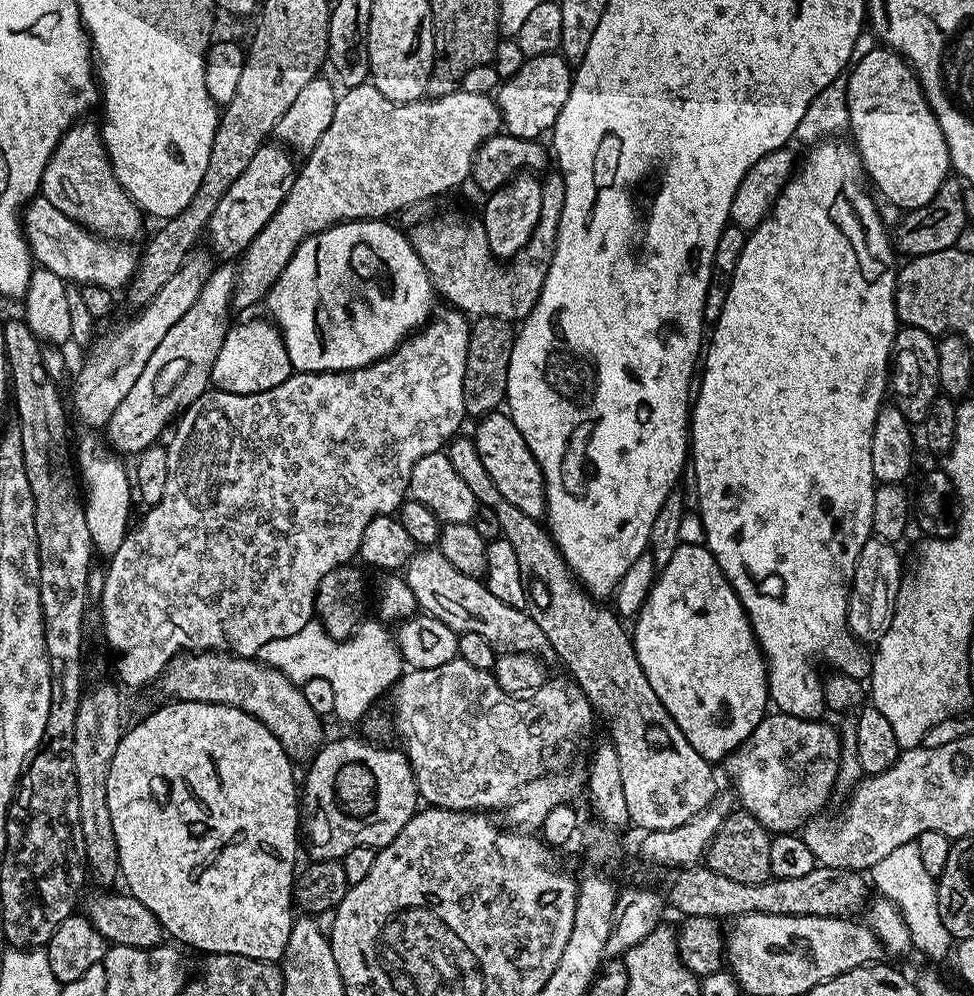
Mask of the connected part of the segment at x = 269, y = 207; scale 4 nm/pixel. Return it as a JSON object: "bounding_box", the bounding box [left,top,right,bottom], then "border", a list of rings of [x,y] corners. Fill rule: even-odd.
{"bounding_box":[206,142,298,258],"border":[[[265,142],[254,154],[250,166],[242,170],[242,175],[234,181],[234,186],[222,194],[222,202],[218,202],[214,214],[206,229],[206,240],[209,240],[211,251],[220,258],[239,257],[254,242],[254,238],[274,218],[278,206],[290,194],[290,186],[294,186],[298,171],[297,161],[287,147],[276,142]]]}

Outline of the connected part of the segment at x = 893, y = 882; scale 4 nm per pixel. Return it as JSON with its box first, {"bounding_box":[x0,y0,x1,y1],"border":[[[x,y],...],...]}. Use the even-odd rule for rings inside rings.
{"bounding_box":[868,841,954,960],"border":[[[917,841],[904,843],[882,858],[881,862],[869,869],[868,876],[873,887],[877,887],[885,899],[894,901],[898,906],[906,920],[907,929],[910,930],[913,949],[917,953],[920,951],[934,960],[942,960],[951,955],[954,941],[942,922],[941,911],[938,910],[938,882],[926,871]]]}

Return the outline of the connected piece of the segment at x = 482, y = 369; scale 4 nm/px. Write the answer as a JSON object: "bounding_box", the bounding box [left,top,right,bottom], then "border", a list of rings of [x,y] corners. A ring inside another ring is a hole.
{"bounding_box":[464,316,517,418],"border":[[[481,316],[471,325],[471,330],[464,375],[464,411],[469,417],[479,418],[497,411],[505,403],[510,350],[514,350],[517,329],[498,316]]]}

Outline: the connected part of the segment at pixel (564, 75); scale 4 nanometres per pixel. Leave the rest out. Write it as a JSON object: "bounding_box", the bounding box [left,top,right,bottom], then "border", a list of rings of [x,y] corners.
{"bounding_box":[494,52,574,140],"border":[[[555,52],[529,56],[523,63],[509,80],[507,77],[499,85],[494,99],[500,107],[500,119],[507,135],[540,140],[543,132],[544,135],[551,133],[558,114],[562,114],[562,106],[566,106],[566,98],[570,98],[574,68],[563,56]]]}

